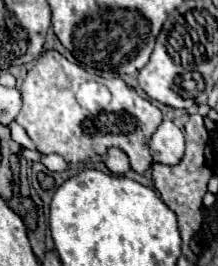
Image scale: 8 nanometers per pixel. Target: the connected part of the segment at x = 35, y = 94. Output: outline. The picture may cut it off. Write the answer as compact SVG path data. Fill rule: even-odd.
M44 51L44 55L26 73L20 85L20 95L22 109L16 117L16 123L26 129L28 137L34 141L40 153L56 153L62 155L66 163L80 163L90 159L92 155L104 155L108 147L120 147L130 157L134 171L144 173L152 165L148 137L152 137L152 133L164 121L162 113L154 103L142 99L122 79L102 79L98 75L90 75L80 65L70 63L58 51ZM88 79L104 83L112 93L110 105L96 115L82 109L76 101L78 87Z

